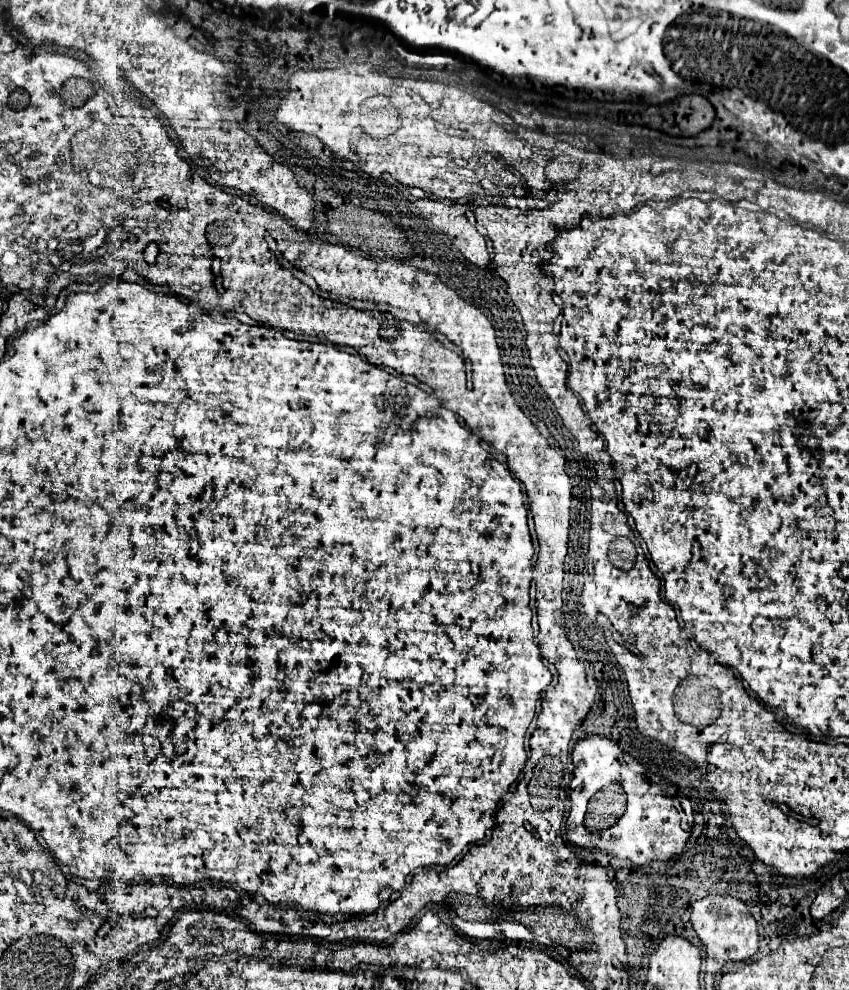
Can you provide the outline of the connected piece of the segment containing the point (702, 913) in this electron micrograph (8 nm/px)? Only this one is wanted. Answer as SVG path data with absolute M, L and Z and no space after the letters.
M708 896L708 898L696 900L692 906L690 922L706 948L706 956L720 966L744 962L758 952L758 924L750 914L748 906L738 898Z

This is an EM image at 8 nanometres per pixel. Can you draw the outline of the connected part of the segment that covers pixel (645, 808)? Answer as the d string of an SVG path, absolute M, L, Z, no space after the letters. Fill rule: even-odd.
M586 736L576 742L572 750L574 778L570 784L570 816L568 816L568 840L576 846L588 850L602 850L614 858L630 860L634 864L646 864L652 860L670 860L682 854L690 832L682 828L682 812L692 812L692 804L684 798L672 782L654 776L654 786L650 780L644 782L642 766L628 756L614 740L606 736ZM618 782L628 796L626 812L606 830L590 832L584 828L584 814L588 798L592 798L600 788Z

